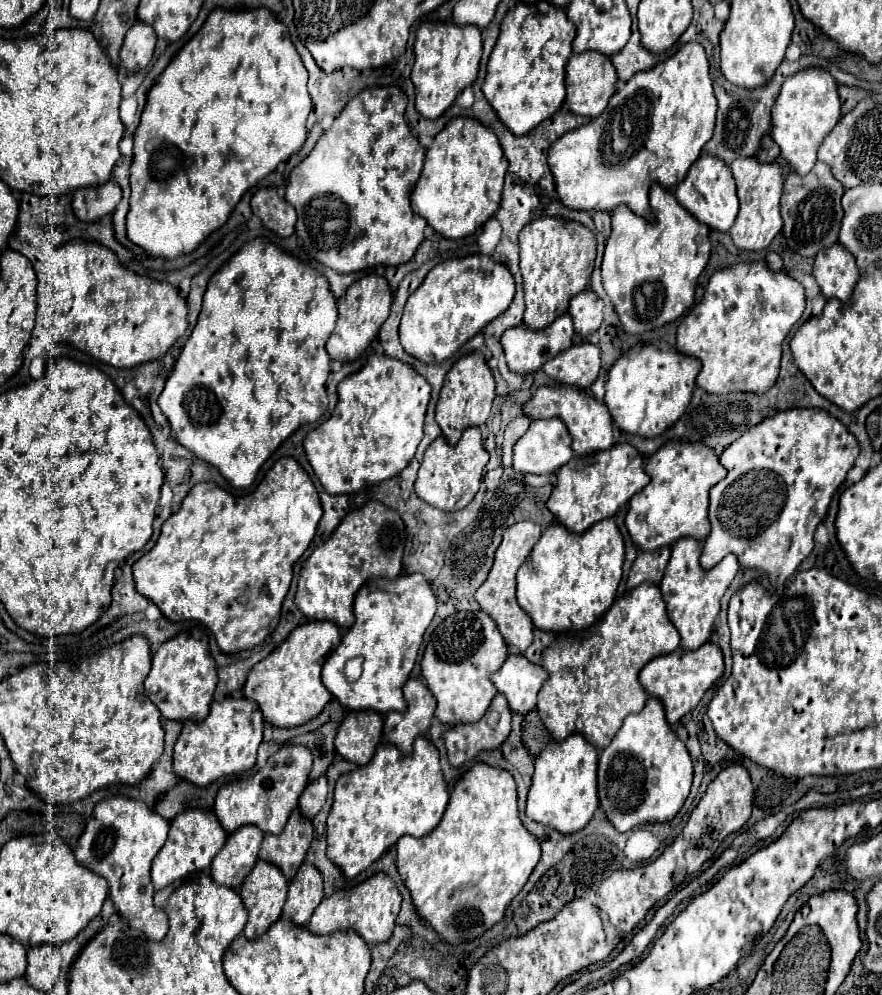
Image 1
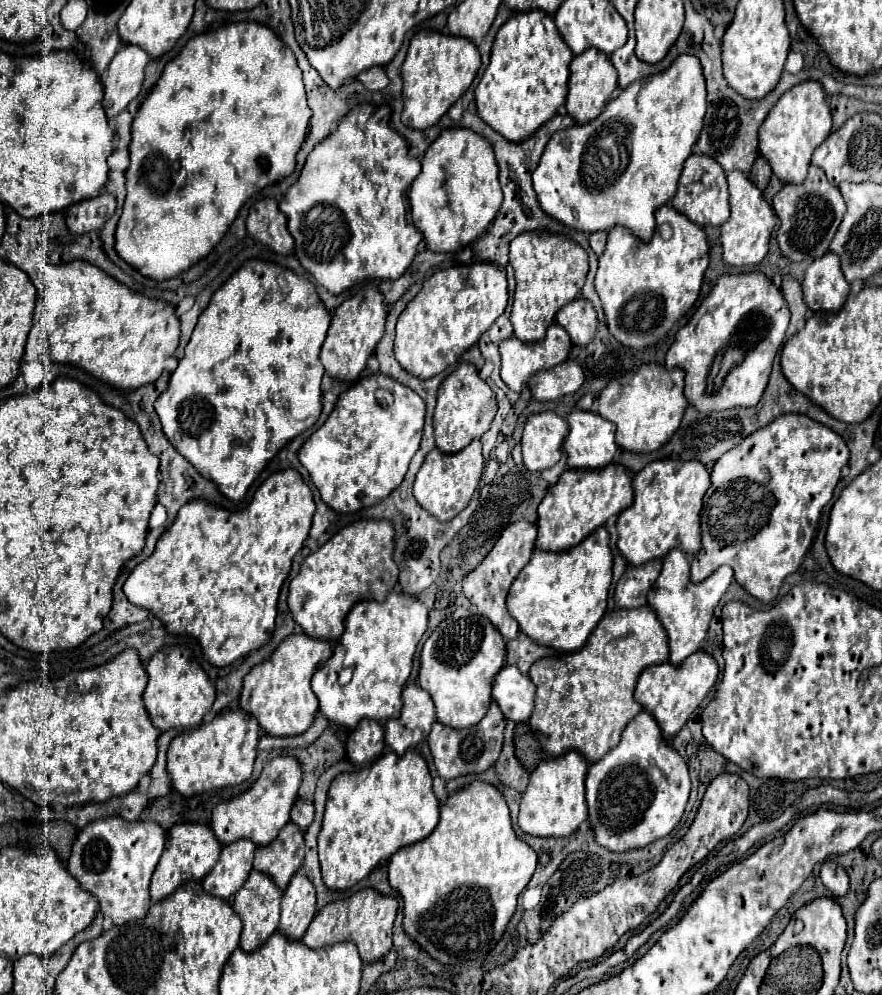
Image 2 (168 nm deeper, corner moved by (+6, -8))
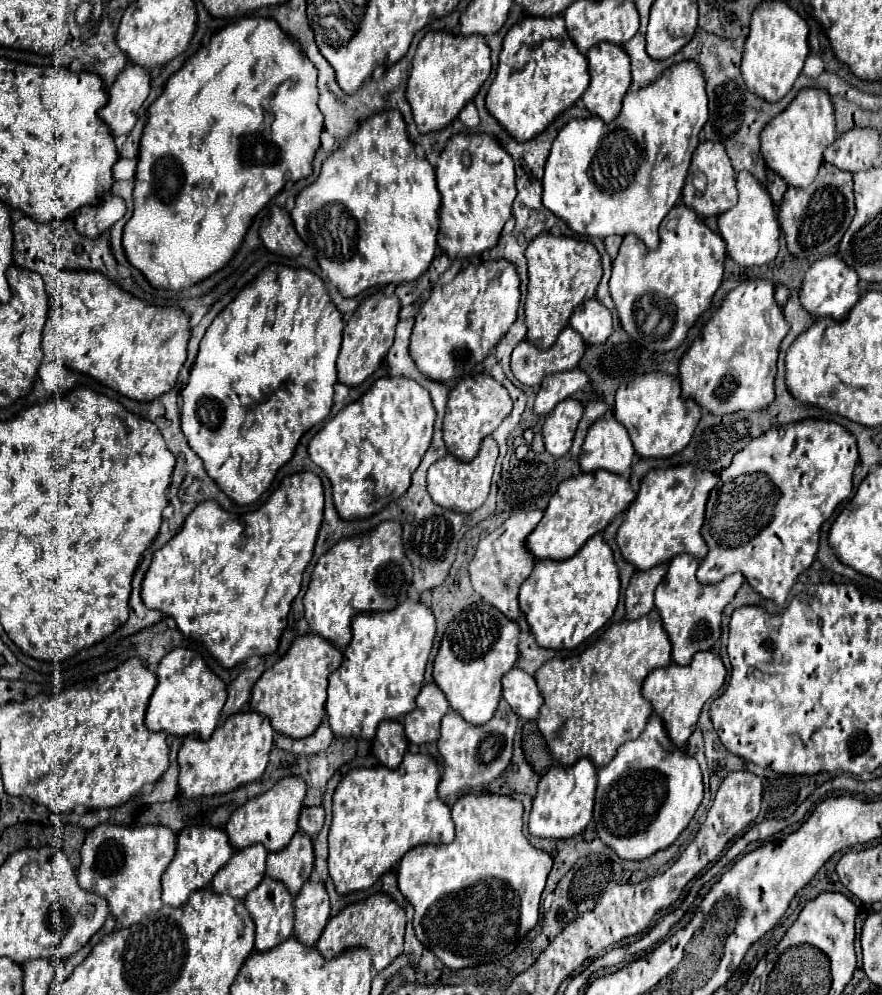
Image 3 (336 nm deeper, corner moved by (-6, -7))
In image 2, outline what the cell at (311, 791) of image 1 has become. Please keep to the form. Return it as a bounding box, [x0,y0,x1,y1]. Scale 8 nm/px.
[290,800,314,830]

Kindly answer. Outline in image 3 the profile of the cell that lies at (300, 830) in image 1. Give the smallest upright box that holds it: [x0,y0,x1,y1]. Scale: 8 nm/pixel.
[266,831,314,895]

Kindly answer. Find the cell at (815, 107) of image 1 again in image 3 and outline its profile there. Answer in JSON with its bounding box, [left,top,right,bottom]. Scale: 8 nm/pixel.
[762,89,836,187]

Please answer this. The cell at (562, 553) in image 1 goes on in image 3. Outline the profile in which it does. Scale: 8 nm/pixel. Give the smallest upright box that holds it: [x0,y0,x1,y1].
[520,533,620,649]

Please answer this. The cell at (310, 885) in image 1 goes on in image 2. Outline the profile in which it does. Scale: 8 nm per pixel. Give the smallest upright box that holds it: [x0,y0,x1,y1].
[278,870,316,940]

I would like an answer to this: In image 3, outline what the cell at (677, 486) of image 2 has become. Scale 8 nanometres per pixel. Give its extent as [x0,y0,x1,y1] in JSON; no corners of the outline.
[616,465,716,569]

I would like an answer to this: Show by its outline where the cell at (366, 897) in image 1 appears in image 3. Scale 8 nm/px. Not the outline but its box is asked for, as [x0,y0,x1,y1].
[316,893,404,971]

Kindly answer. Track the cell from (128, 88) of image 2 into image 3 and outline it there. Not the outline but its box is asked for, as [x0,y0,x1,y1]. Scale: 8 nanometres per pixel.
[98,63,150,135]

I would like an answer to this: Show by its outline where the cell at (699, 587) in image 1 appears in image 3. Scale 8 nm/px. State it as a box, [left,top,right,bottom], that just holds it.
[656,553,744,665]

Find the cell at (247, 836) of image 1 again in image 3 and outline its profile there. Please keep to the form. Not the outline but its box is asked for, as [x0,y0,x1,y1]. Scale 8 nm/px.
[212,845,268,899]

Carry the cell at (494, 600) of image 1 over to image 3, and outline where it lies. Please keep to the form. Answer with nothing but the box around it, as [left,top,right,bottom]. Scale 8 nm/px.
[468,511,542,621]

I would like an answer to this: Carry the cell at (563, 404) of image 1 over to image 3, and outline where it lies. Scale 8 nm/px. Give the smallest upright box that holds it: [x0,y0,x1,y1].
[580,415,634,475]

